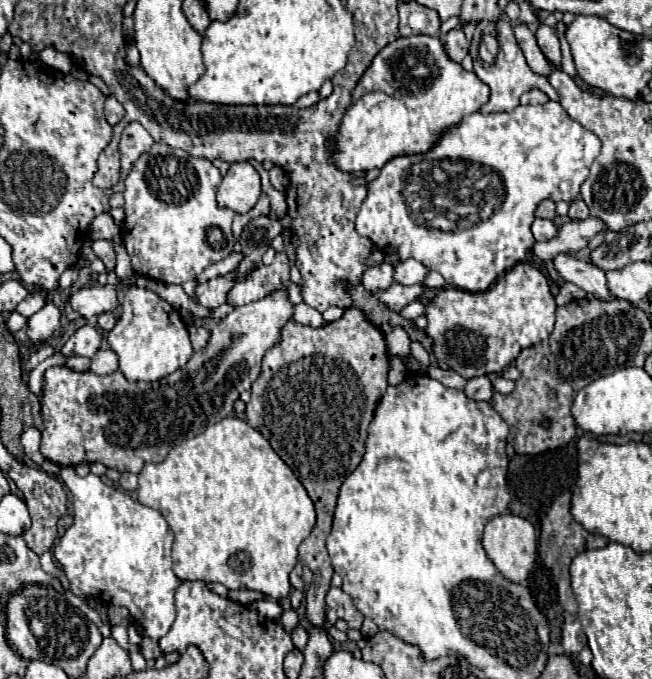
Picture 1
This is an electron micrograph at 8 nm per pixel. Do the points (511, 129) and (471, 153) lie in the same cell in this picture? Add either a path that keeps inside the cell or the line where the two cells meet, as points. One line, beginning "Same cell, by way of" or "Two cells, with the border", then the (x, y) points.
Same cell, by way of (485, 149)

